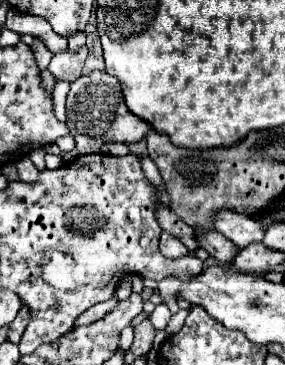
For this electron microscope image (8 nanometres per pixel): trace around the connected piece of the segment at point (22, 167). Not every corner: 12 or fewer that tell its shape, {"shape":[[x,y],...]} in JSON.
{"shape":[[28,156],[18,160],[22,182],[32,182],[40,170]]}

